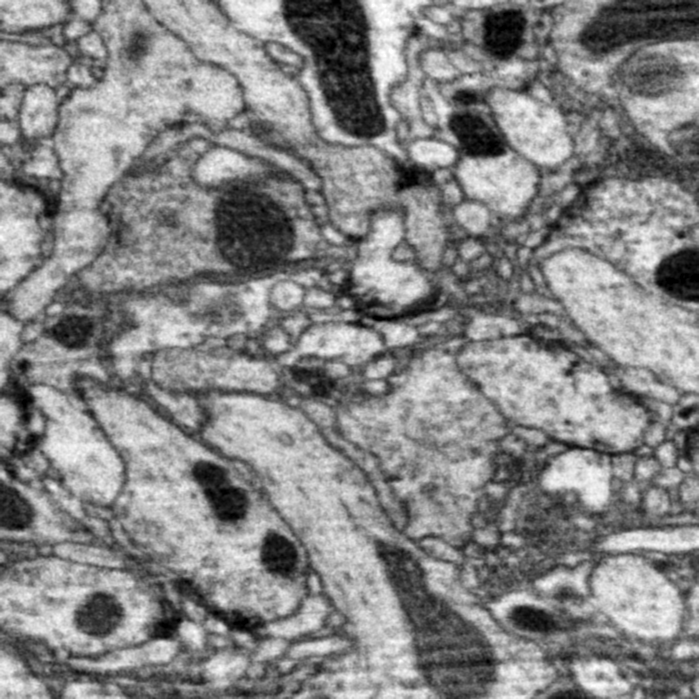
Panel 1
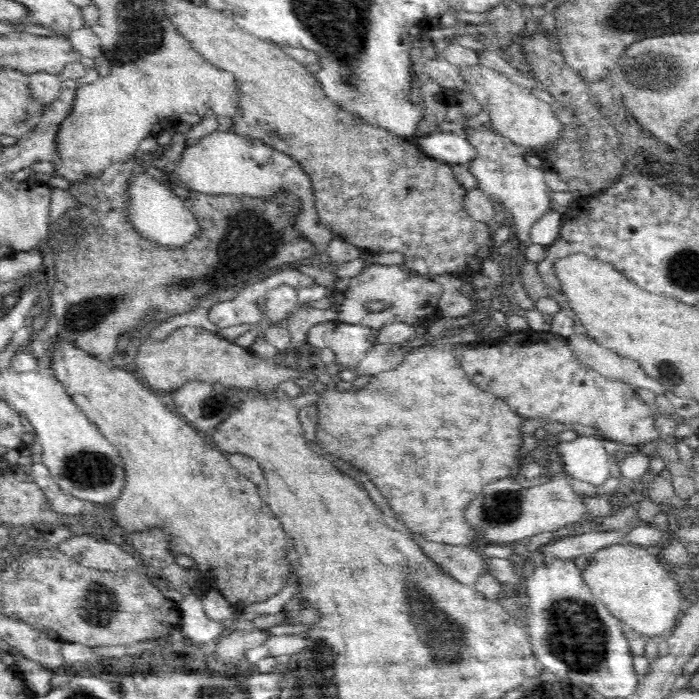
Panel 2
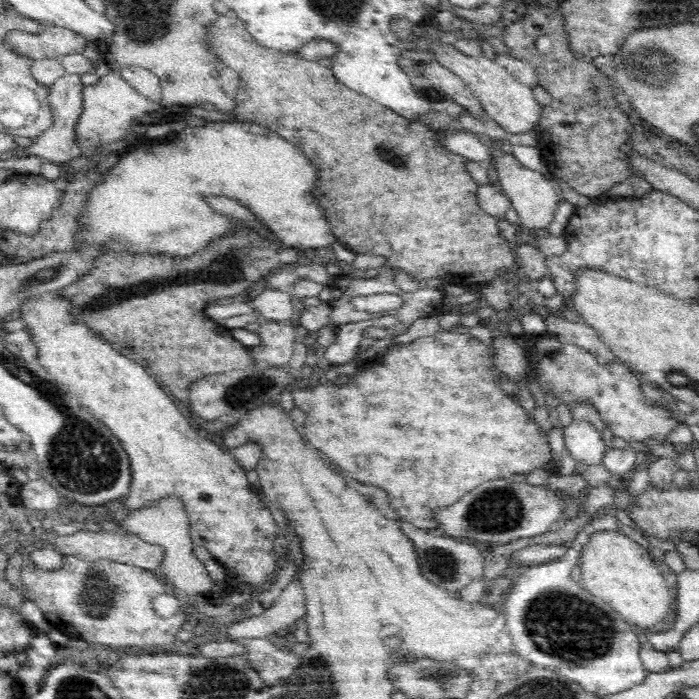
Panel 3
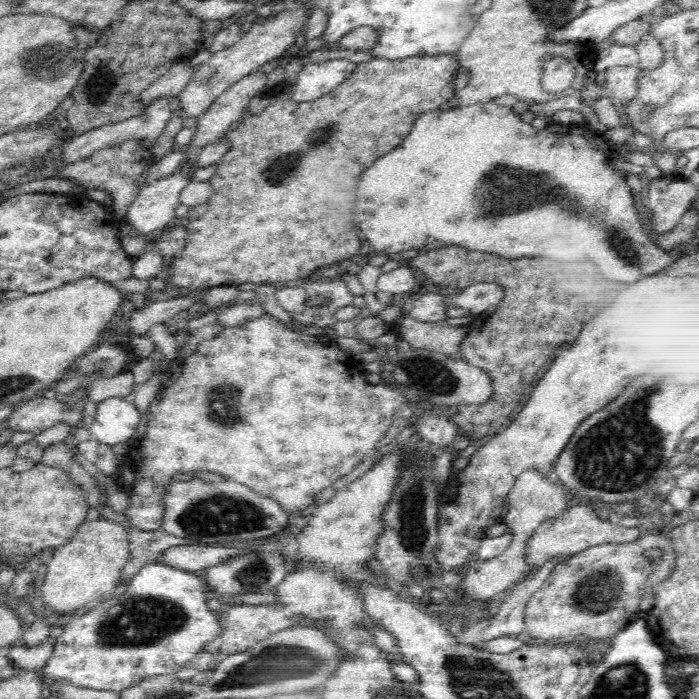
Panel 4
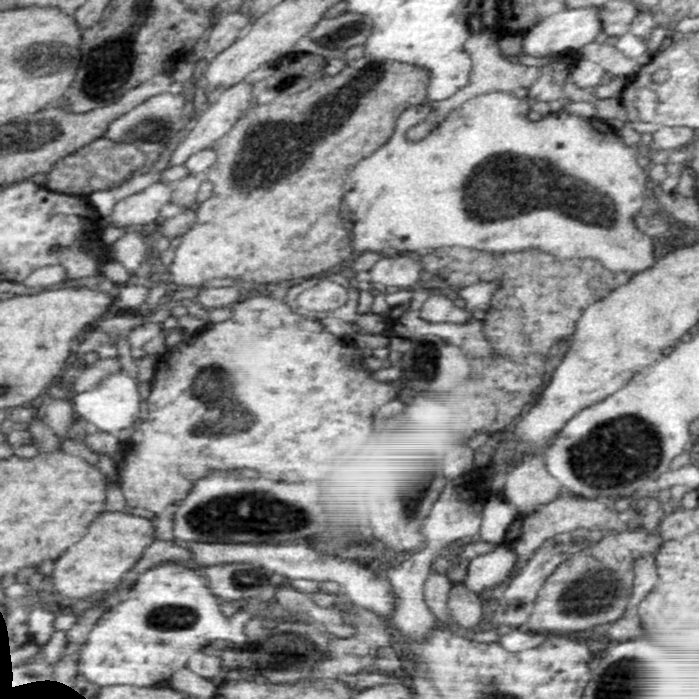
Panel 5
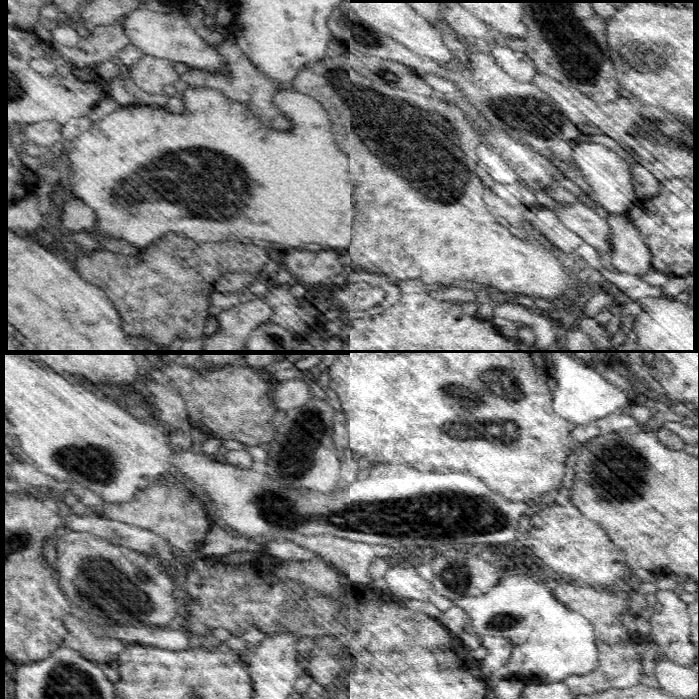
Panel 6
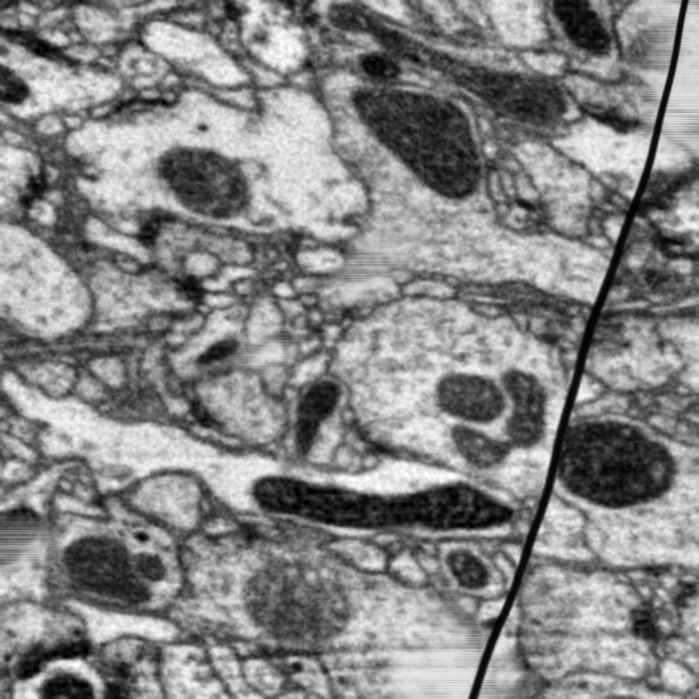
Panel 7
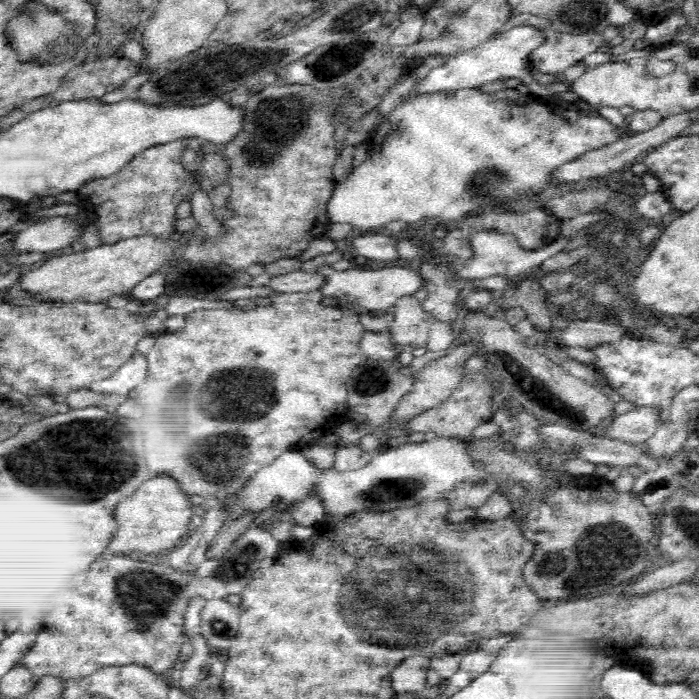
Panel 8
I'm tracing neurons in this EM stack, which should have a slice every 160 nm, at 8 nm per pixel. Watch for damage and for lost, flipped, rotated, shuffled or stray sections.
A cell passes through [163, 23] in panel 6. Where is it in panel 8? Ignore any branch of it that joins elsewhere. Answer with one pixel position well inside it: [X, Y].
[506, 55]

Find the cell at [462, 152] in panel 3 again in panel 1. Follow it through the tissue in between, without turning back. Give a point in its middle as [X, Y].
[428, 154]

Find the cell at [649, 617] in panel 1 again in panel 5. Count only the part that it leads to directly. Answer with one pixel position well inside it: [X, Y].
[114, 542]

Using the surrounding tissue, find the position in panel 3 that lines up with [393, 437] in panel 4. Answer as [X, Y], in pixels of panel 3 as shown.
[305, 437]

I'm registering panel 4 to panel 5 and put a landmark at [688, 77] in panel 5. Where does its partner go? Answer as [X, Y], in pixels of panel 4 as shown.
[688, 77]

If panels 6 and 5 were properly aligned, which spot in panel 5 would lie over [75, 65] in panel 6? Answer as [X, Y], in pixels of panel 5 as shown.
[630, 65]

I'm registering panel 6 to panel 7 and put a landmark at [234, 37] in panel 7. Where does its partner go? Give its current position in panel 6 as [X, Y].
[239, 36]

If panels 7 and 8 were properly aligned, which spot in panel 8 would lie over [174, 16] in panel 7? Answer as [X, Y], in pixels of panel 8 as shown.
[526, 15]

